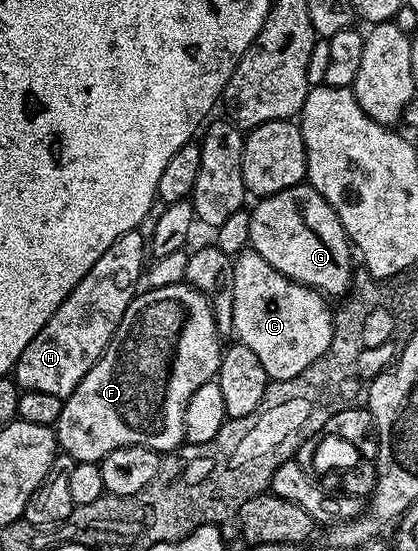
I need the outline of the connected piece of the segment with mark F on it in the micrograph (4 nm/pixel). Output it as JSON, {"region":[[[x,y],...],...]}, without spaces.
{"region":[[[185,281],[167,287],[152,287],[143,290],[143,292],[143,295],[142,292],[135,294],[134,300],[128,305],[128,309],[124,309],[124,317],[120,321],[120,325],[114,330],[114,335],[110,338],[106,351],[94,362],[92,369],[82,378],[80,385],[76,385],[76,389],[65,399],[60,409],[60,417],[56,424],[58,445],[65,454],[70,455],[77,462],[99,464],[108,453],[112,453],[112,449],[120,449],[128,445],[151,447],[159,453],[169,453],[175,448],[181,447],[186,437],[184,433],[184,409],[188,409],[188,401],[192,401],[192,393],[196,393],[196,389],[200,389],[200,385],[211,382],[217,376],[224,343],[218,334],[218,326],[214,320],[214,311],[210,307],[209,299]]]}

